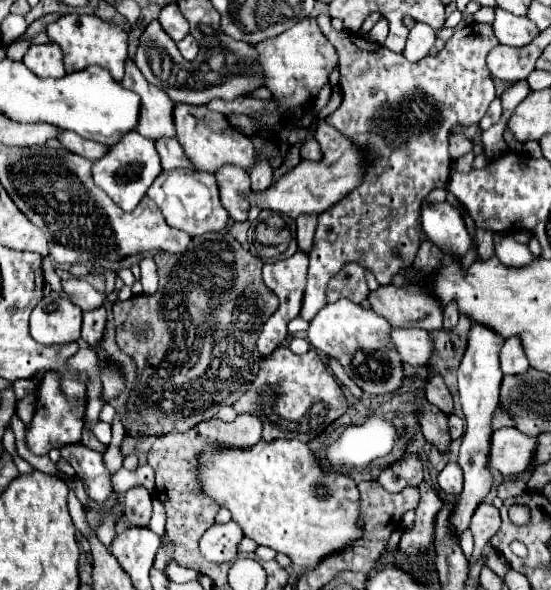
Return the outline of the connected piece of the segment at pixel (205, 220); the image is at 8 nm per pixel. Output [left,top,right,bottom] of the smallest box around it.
[146,168,228,236]

